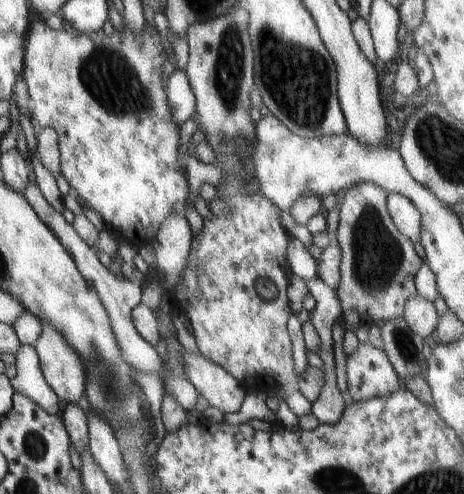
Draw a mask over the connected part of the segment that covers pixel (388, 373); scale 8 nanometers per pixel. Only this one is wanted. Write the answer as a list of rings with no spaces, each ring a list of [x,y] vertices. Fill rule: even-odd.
[[[360,343],[352,356],[347,356],[346,378],[347,398],[356,403],[385,397],[403,387],[386,353],[370,343]]]

